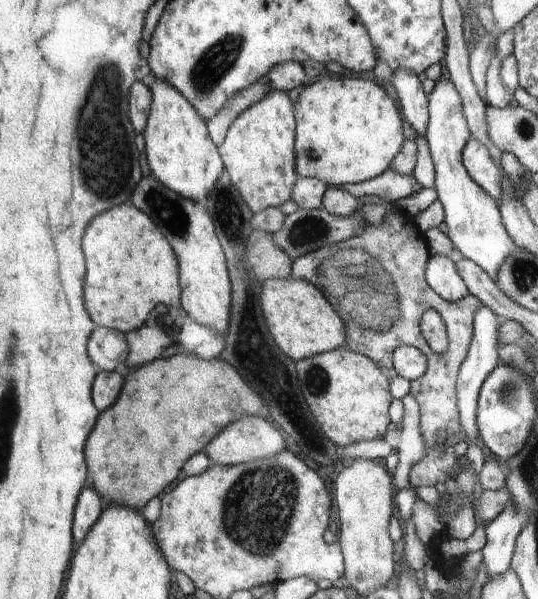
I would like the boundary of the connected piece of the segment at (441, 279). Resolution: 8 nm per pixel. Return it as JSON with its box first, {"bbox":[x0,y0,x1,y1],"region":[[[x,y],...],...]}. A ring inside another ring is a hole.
{"bbox":[426,256,470,302],"region":[[[431,256],[426,265],[426,276],[431,288],[447,302],[459,302],[470,294],[466,282],[455,268],[455,262],[446,256]]]}

